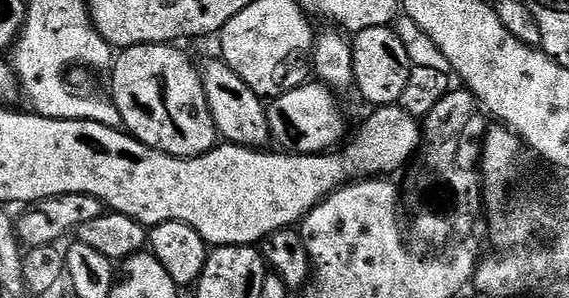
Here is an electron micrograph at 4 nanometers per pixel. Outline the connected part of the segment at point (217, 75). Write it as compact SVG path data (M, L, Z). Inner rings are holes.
M220 58L209 60L199 68L201 81L203 82L203 90L207 94L207 106L211 110L211 118L217 127L217 135L222 141L230 144L242 144L244 148L256 148L258 150L266 147L265 143L270 143L271 133L269 131L269 114L262 97L255 94L255 90L251 90L251 86L247 86L247 82L243 82L243 78L239 78L239 74L235 74L235 70L231 70L231 66L227 66L225 61Z

